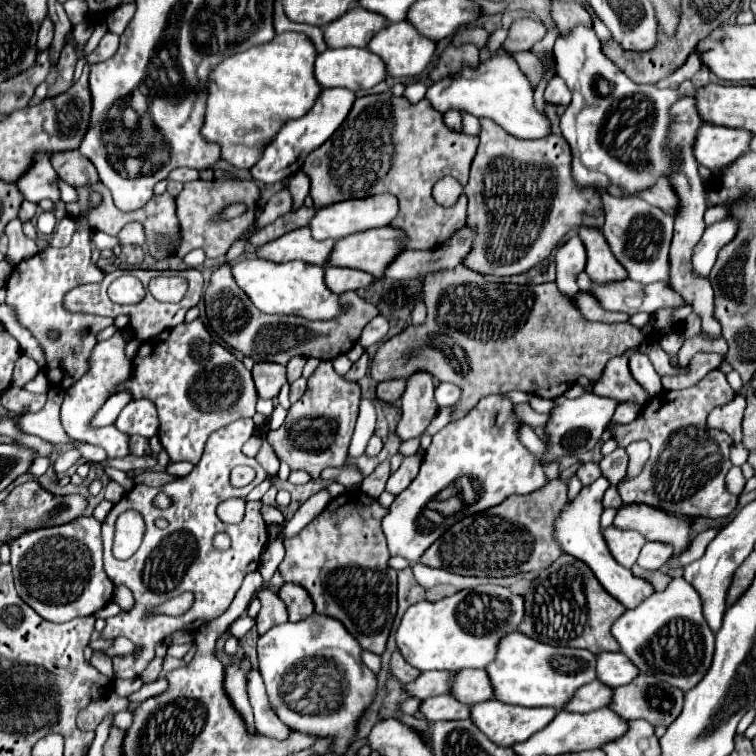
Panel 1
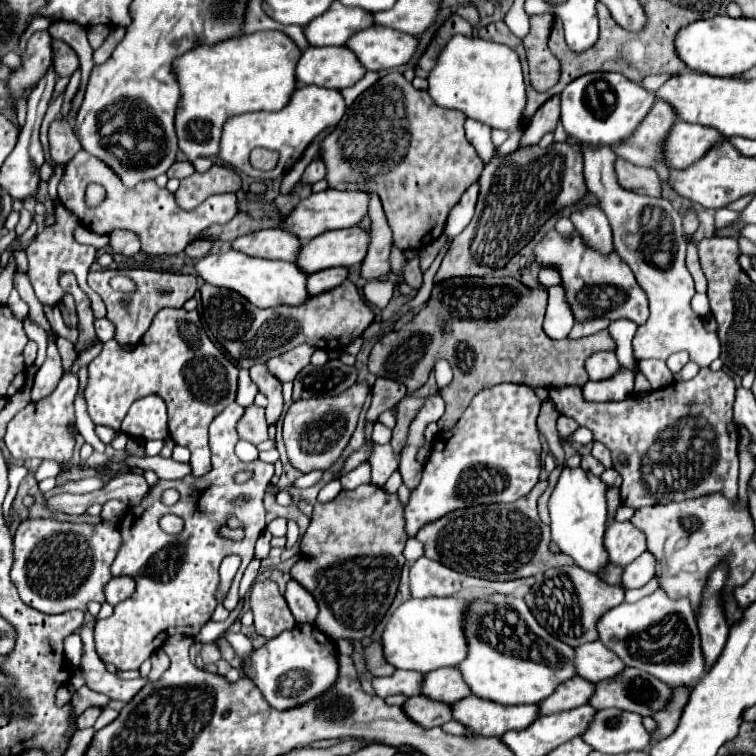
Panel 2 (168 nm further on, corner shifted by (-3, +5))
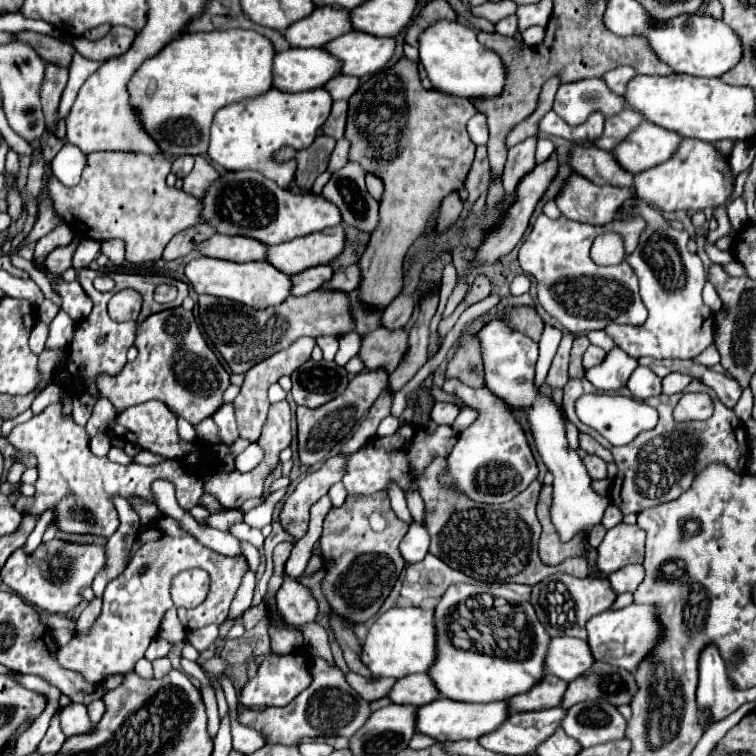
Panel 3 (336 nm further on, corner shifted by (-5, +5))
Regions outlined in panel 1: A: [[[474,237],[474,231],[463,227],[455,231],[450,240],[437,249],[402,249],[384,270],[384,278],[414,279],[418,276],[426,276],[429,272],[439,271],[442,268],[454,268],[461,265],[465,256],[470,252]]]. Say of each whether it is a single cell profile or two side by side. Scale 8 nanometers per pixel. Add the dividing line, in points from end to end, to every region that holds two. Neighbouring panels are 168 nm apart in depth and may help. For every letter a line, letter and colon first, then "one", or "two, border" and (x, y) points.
A: one

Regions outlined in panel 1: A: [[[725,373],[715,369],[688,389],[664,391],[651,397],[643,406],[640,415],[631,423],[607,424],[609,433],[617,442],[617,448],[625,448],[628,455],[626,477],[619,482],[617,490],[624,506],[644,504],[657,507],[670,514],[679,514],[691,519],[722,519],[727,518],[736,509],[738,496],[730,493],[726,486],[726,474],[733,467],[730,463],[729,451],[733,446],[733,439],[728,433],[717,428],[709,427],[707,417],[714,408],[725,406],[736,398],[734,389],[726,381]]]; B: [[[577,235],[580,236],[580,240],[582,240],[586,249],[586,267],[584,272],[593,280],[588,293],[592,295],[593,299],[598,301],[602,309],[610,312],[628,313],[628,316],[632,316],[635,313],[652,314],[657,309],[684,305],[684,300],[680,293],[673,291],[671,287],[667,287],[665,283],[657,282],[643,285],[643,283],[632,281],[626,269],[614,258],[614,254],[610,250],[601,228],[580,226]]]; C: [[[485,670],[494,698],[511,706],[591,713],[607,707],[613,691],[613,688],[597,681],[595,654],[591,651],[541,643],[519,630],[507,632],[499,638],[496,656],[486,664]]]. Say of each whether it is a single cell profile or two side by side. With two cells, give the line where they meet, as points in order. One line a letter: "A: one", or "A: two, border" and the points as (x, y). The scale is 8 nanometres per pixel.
A: two, border (625, 448), (633, 440), (640, 439), (649, 445), (649, 456), (641, 470), (626, 477)
B: two, border (628, 278), (610, 282), (593, 282)
C: two, border (596, 680), (590, 680), (580, 686), (570, 696), (562, 707), (563, 709)

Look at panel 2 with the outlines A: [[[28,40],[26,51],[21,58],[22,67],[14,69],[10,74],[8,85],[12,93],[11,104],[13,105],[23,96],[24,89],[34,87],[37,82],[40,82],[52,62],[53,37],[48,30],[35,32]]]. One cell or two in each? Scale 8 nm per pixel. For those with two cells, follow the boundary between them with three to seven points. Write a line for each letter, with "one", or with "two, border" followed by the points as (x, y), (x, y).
A: one

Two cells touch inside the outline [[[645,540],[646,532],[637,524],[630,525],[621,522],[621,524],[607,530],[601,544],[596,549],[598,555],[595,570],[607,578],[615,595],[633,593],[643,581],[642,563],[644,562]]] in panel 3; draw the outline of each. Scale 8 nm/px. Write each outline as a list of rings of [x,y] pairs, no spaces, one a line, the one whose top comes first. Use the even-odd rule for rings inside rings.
[[[617,524],[605,533],[597,551],[595,570],[603,576],[624,568],[628,564],[642,565],[646,532],[637,524]]]
[[[628,564],[605,577],[610,582],[611,589],[615,591],[615,595],[633,593],[643,581],[644,568],[638,564]]]

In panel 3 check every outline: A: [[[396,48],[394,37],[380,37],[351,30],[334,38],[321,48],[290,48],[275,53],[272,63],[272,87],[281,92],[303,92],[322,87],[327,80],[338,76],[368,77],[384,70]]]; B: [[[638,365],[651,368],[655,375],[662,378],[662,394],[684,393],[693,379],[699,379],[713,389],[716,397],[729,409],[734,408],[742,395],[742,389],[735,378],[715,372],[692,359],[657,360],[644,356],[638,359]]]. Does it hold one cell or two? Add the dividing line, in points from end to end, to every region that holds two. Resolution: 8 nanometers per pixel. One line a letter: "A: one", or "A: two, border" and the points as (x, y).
A: two, border (321, 47), (338, 61), (340, 73)
B: two, border (693, 378), (686, 373), (672, 371), (662, 379)

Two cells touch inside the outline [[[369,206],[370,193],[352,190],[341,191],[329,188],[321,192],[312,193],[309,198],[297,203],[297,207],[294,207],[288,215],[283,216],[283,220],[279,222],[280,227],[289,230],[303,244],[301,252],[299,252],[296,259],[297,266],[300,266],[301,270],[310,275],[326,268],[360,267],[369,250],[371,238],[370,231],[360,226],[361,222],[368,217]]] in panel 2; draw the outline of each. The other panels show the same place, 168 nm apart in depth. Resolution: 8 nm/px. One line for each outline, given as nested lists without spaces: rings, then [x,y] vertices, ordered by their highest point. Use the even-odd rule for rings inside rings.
[[[327,188],[321,192],[312,193],[309,198],[297,203],[297,207],[294,207],[288,215],[283,216],[279,226],[289,230],[301,240],[302,244],[305,244],[316,236],[325,234],[326,231],[361,225],[361,222],[368,217],[369,206],[370,193]]]
[[[362,226],[326,231],[303,244],[297,266],[308,274],[334,267],[360,267],[369,250],[370,231]]]

